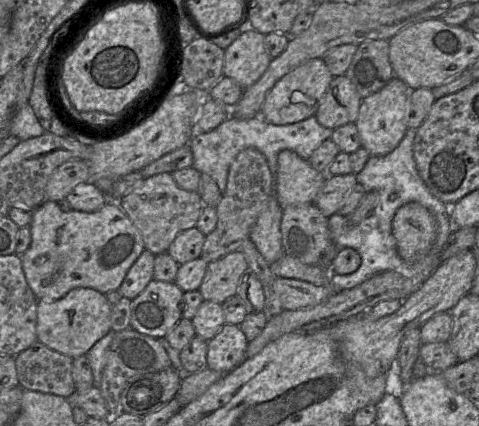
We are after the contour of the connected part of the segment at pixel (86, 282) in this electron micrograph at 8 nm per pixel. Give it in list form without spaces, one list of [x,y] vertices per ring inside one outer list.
[[[45,200],[33,210],[29,225],[31,244],[21,255],[26,281],[38,300],[55,301],[75,288],[92,288],[103,294],[119,289],[124,277],[145,245],[139,230],[122,210],[117,201],[108,200],[94,212],[71,210],[63,212],[58,203]]]

